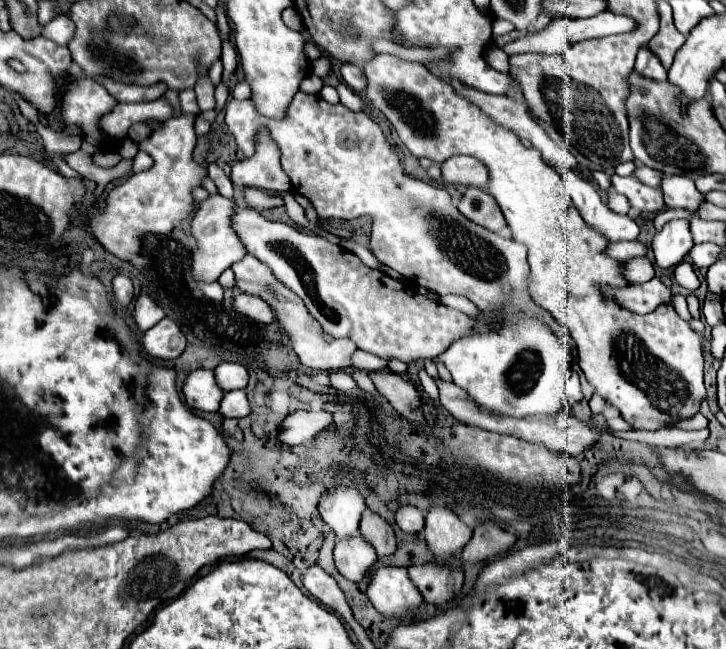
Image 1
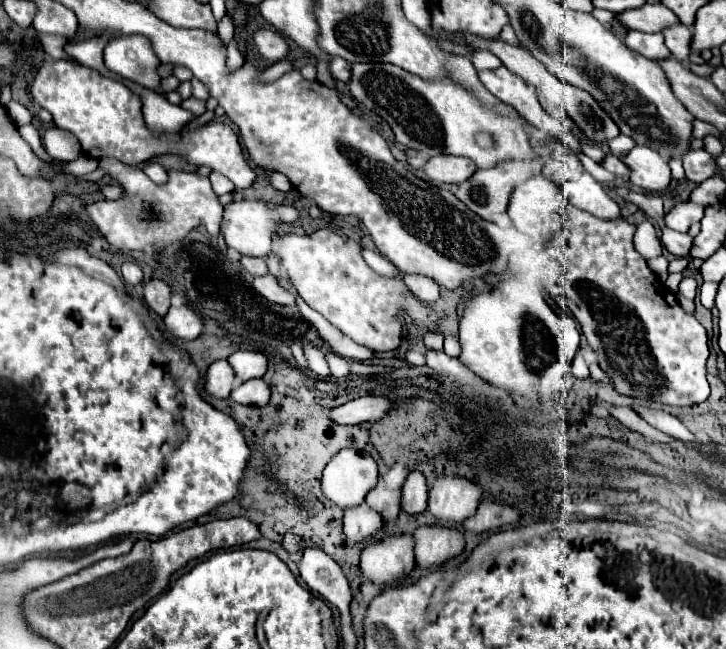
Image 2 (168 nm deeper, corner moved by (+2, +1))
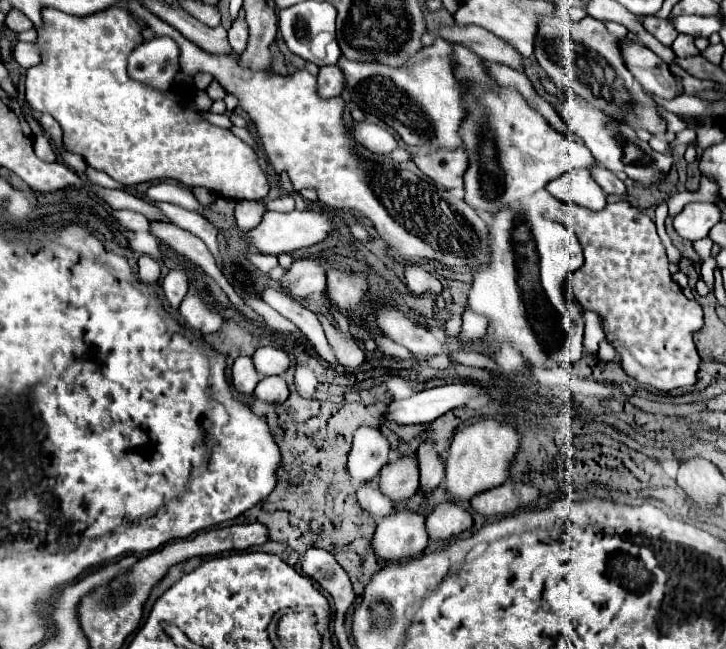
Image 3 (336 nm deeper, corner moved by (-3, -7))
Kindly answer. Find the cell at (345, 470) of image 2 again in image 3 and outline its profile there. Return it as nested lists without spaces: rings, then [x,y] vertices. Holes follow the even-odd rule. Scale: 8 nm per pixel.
[[[363,425],[355,431],[353,447],[349,453],[347,469],[351,473],[351,481],[359,487],[363,481],[379,479],[379,469],[387,463],[389,441],[375,427]]]

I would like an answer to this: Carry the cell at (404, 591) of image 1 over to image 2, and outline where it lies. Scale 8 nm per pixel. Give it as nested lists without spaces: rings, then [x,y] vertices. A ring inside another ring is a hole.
[[[412,535],[384,537],[382,541],[368,543],[362,551],[360,569],[362,575],[380,589],[396,585],[414,569]]]

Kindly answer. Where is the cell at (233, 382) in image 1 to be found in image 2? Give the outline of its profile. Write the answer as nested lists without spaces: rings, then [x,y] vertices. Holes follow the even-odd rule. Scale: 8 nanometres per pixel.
[[[236,351],[228,357],[228,361],[230,361],[230,367],[234,369],[236,379],[240,381],[262,377],[268,367],[268,359],[256,351]]]

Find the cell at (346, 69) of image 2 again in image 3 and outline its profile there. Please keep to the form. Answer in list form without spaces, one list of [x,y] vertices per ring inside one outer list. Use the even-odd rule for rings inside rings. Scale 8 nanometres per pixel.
[[[325,65],[321,67],[319,75],[317,75],[317,81],[319,81],[319,87],[317,87],[317,93],[319,97],[323,99],[331,99],[331,97],[337,97],[341,95],[343,91],[343,73],[337,65]]]

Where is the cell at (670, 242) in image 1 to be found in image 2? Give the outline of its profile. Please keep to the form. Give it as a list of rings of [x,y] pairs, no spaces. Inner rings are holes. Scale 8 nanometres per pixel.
[[[686,201],[686,203],[672,207],[672,211],[664,217],[664,221],[666,221],[666,227],[680,231],[680,233],[686,233],[692,223],[702,219],[702,215],[704,215],[704,207]]]

